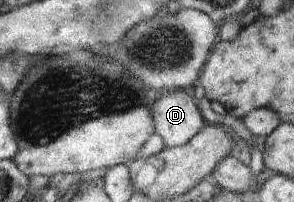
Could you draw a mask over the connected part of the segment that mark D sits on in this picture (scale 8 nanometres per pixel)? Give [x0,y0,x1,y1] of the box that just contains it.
[151,89,204,148]

